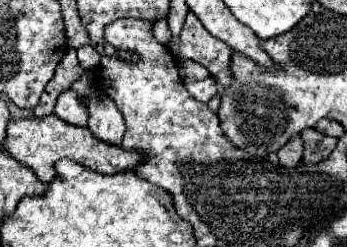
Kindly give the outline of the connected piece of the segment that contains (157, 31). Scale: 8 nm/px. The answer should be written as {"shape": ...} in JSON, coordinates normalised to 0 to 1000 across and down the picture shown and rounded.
{"shape":[[[461,77],[461,85],[450,85],[444,93],[444,150],[467,174],[467,182],[478,182],[484,166],[490,166],[490,109],[484,109],[484,85],[478,77]]]}

